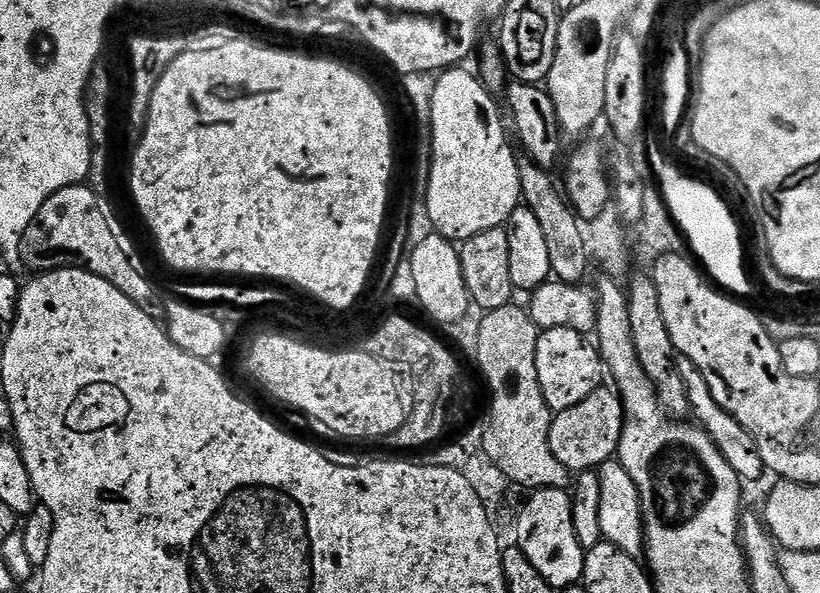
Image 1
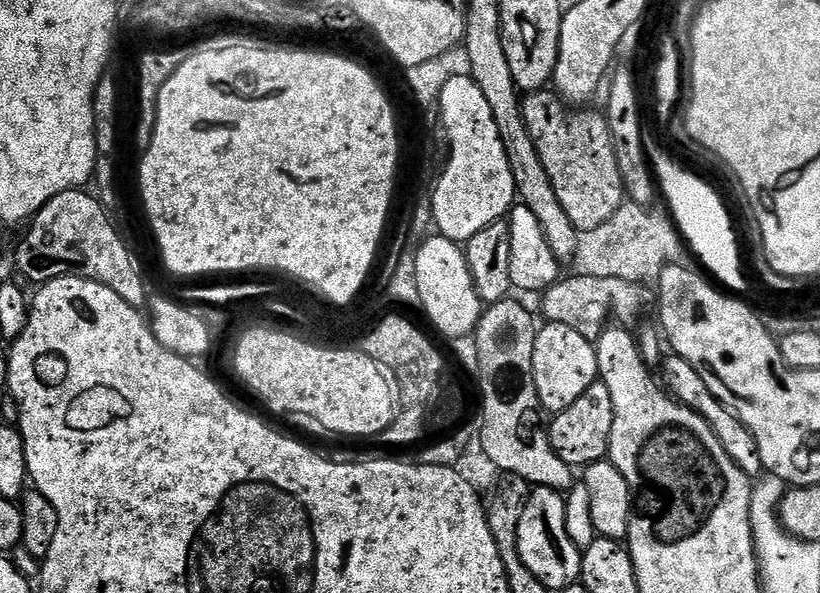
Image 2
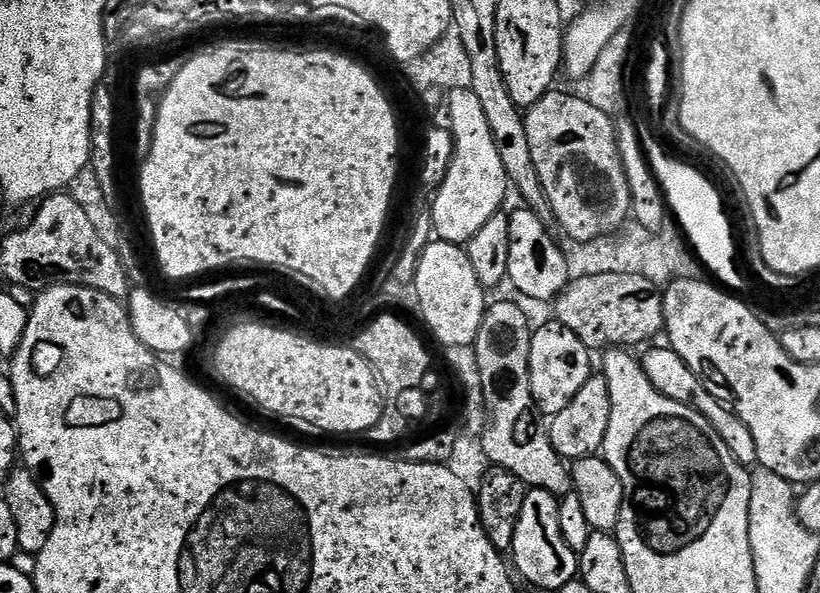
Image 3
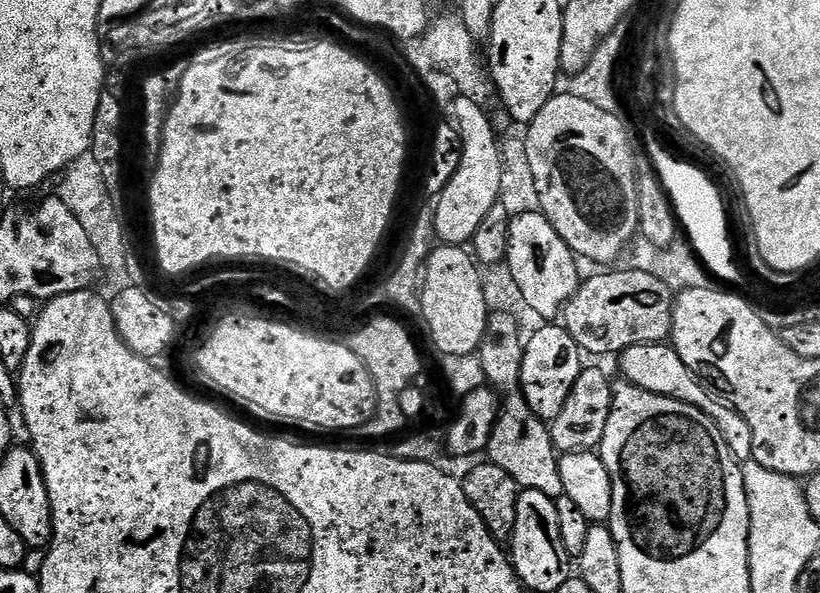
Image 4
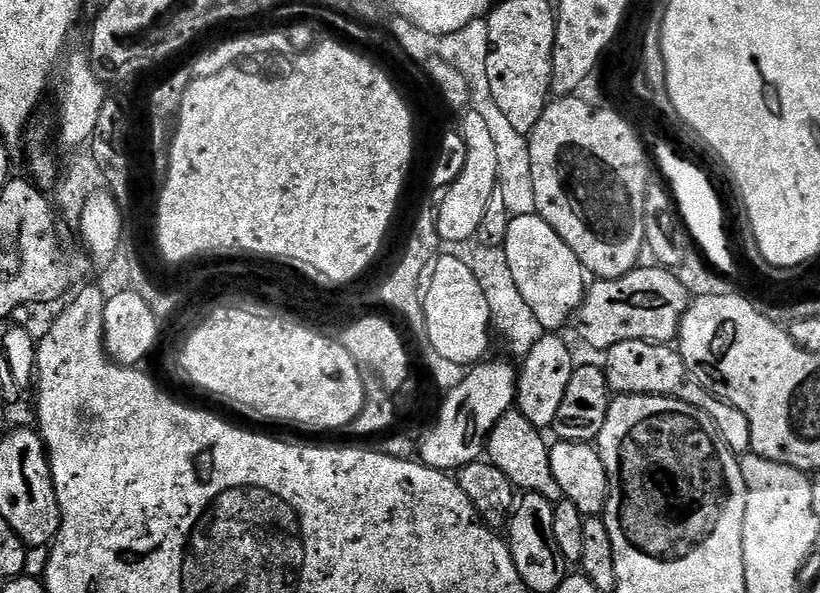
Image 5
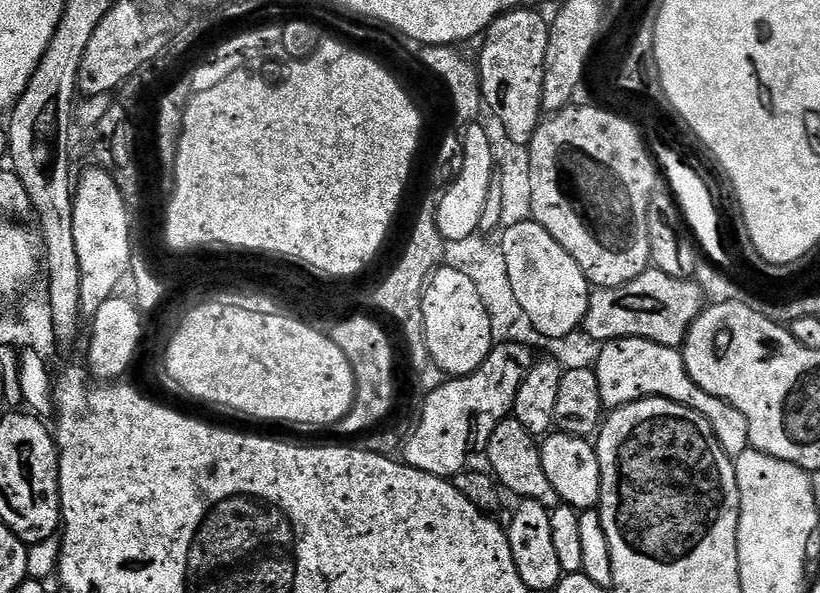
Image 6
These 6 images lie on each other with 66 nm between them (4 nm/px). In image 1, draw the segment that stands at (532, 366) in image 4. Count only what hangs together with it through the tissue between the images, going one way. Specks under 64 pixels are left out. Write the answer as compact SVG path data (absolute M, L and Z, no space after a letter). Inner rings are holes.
M569 328L543 330L538 338L536 351L538 366L538 386L542 386L542 398L546 398L546 406L553 414L562 410L570 410L570 406L578 406L582 398L594 394L594 390L602 387L606 369L600 358L600 349L585 333Z

